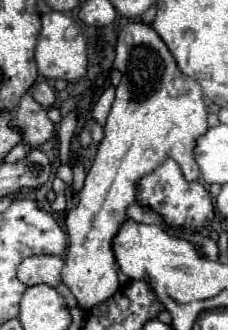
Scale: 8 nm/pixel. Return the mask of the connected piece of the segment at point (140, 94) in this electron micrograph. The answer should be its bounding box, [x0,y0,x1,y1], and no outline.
[61,22,209,310]

